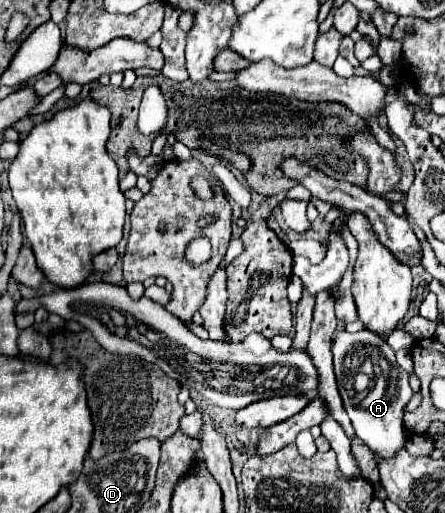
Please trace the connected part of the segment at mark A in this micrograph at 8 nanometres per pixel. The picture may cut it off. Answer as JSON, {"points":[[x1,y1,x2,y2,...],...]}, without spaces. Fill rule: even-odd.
{"points":[[345,330,345,332,337,332,333,340,333,362,335,362,339,394,353,422,355,434,381,460,393,458,399,450,405,448,405,442,407,442,407,436,403,432,403,410,413,394,407,382,407,372,397,364,393,348,369,330,361,330,355,334],[357,372,365,372,369,378,369,386,361,392,353,388,353,380]]}

